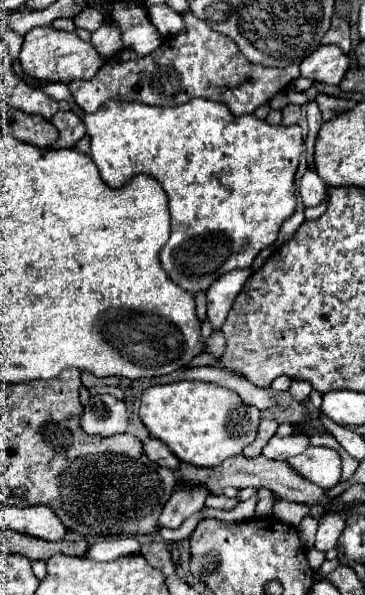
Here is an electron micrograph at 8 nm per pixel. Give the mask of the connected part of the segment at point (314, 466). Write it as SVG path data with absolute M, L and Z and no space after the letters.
M312 446L308 452L304 452L304 456L294 456L286 464L304 480L320 488L332 488L340 480L340 456L330 448Z

